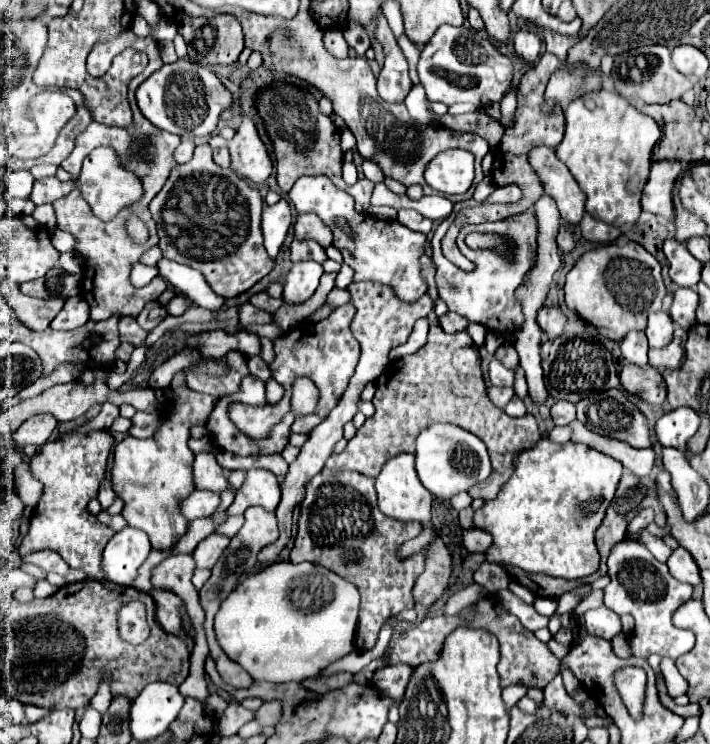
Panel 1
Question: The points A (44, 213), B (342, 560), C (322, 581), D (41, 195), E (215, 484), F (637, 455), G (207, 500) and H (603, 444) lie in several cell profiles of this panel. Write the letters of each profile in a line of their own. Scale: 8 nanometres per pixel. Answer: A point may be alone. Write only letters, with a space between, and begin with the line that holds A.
A
B
C
D
E
F H
G

